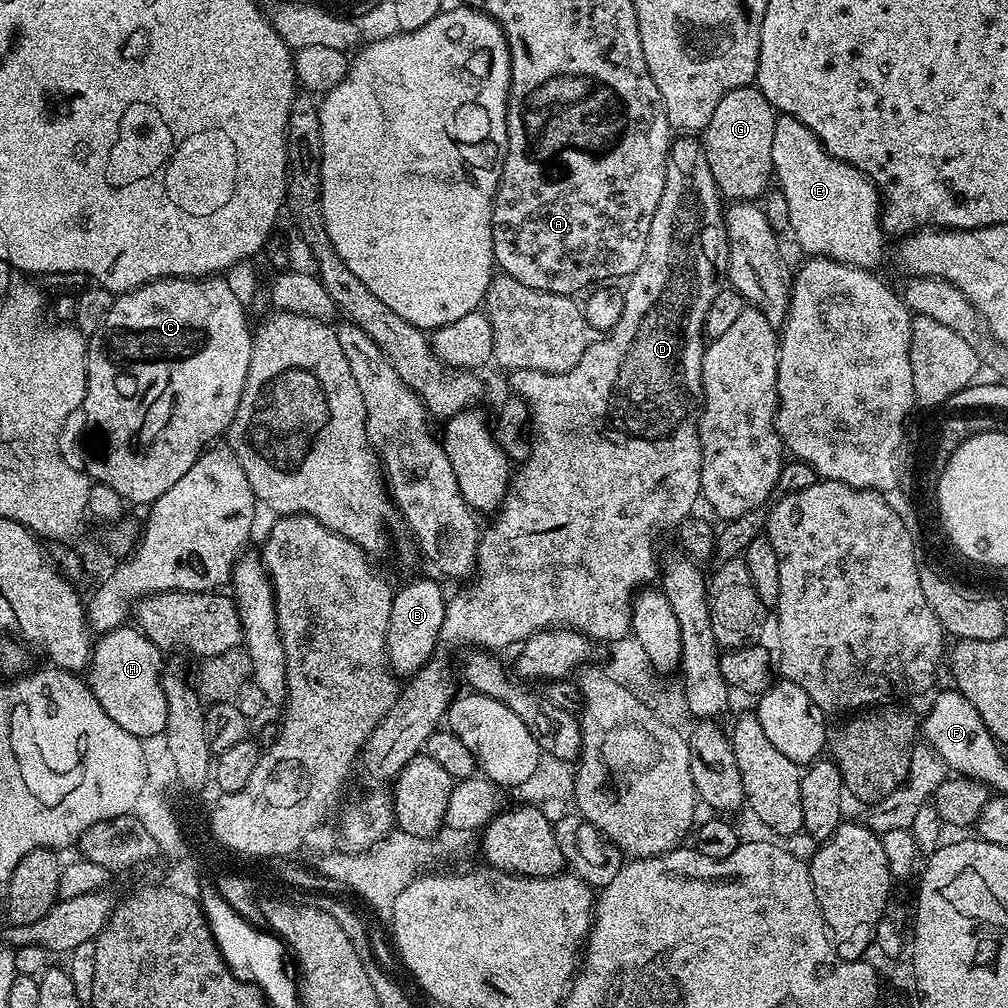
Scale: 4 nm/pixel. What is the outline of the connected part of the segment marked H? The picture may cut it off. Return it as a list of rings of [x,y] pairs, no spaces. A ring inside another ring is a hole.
[[[135,626],[116,628],[99,638],[101,640],[93,643],[92,657],[86,669],[86,683],[94,698],[98,698],[98,706],[130,734],[143,738],[163,733],[167,712],[160,678],[166,665],[160,648]]]

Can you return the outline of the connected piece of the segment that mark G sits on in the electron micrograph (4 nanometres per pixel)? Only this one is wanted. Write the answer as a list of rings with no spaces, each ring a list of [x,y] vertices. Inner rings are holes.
[[[755,86],[730,90],[722,102],[718,102],[714,114],[710,114],[710,122],[704,127],[702,143],[706,162],[710,162],[710,174],[714,174],[714,182],[720,190],[721,197],[732,202],[756,202],[769,191],[773,183],[772,171],[772,143],[774,142],[774,126],[776,125],[777,111]]]

